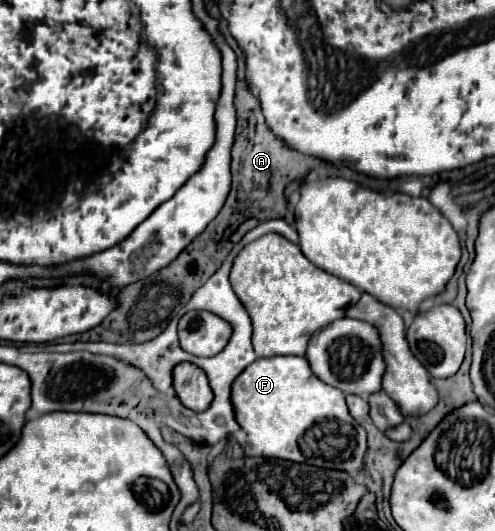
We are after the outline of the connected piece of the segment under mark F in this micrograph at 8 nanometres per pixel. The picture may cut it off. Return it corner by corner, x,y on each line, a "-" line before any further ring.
281,355
253,361
233,383
231,395
237,421
247,433
249,457
281,457
357,475
367,449
365,429
349,415
345,395
325,385
309,369
305,357

